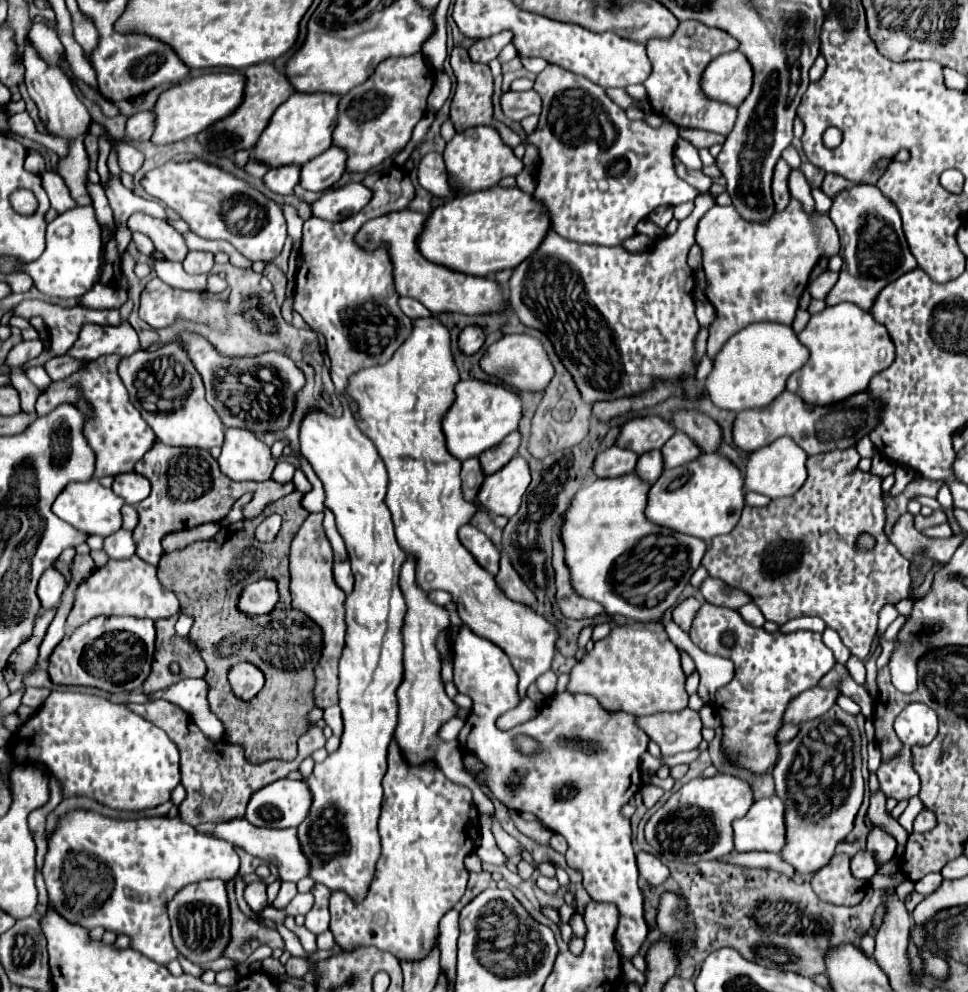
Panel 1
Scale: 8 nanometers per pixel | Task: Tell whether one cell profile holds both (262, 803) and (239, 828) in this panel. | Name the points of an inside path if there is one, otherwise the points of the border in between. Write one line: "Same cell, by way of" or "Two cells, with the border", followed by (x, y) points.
Two cells, with the border (244, 817), (246, 820), (248, 820), (248, 822), (250, 822), (250, 824), (253, 824), (254, 826), (259, 826), (260, 828), (297, 828)

